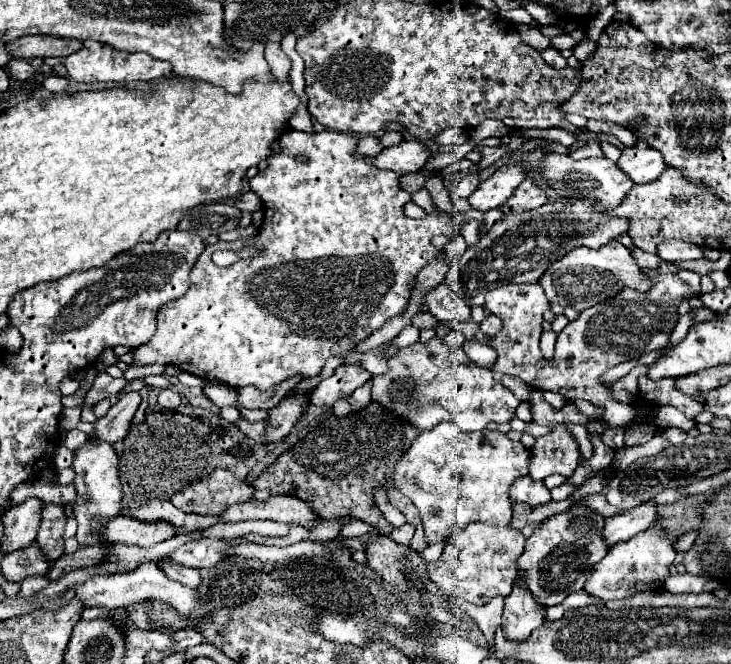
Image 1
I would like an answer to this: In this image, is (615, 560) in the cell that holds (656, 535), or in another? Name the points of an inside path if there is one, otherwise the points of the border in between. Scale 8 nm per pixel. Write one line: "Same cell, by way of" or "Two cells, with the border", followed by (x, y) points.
Same cell, by way of (635, 551)

